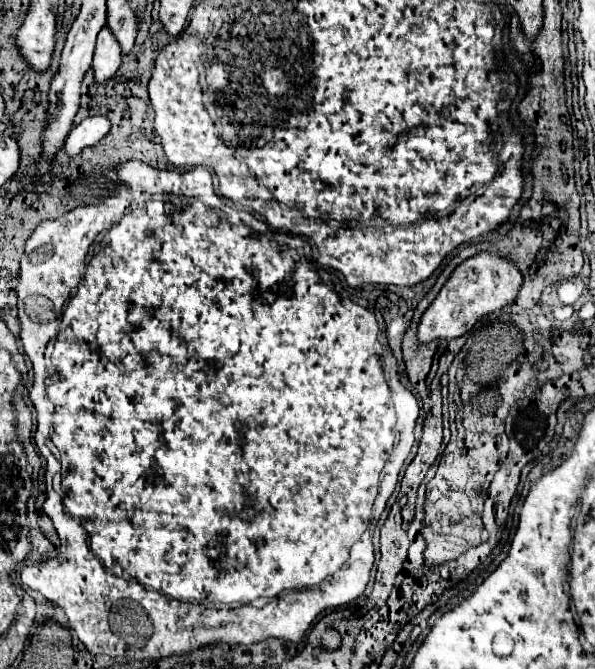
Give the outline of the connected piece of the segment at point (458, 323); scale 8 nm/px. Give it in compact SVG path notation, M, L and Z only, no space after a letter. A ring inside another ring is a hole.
M483 251L465 259L461 265L455 267L453 275L447 279L447 283L443 285L435 301L423 313L419 331L417 331L419 343L431 343L437 339L453 339L453 337L465 335L485 315L511 305L519 295L521 285L523 285L523 273L507 257Z

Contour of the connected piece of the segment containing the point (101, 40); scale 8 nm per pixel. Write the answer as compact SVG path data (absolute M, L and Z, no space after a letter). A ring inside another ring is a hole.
M101 29L97 35L97 47L93 55L95 83L107 83L117 73L119 65L121 65L119 43L111 39L111 33L107 29Z

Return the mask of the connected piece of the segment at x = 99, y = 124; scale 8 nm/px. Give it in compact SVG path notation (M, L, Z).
M87 117L83 119L79 125L75 125L69 133L69 137L65 139L65 153L69 157L79 155L85 147L93 147L97 145L107 133L109 133L109 119L107 117Z

